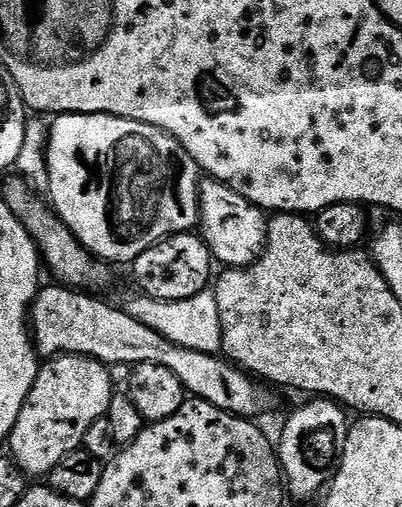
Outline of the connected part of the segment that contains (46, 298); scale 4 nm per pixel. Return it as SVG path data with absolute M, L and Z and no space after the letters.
M63 284L45 285L37 294L35 302L32 303L30 311L30 333L32 341L36 347L37 355L41 359L51 360L61 356L79 356L82 358L95 358L98 362L103 362L109 367L141 366L142 364L162 364L162 368L170 368L174 376L184 385L185 391L193 398L201 398L203 402L214 404L214 408L225 410L228 414L235 414L237 418L255 419L255 414L260 414L268 406L268 398L259 390L257 379L249 376L239 366L231 361L225 360L216 354L202 354L197 350L182 348L166 336L154 332L152 328L146 328L134 316L128 314L127 309L111 306L108 302L103 302L100 298L95 298L95 293L81 292L76 288L69 288Z

